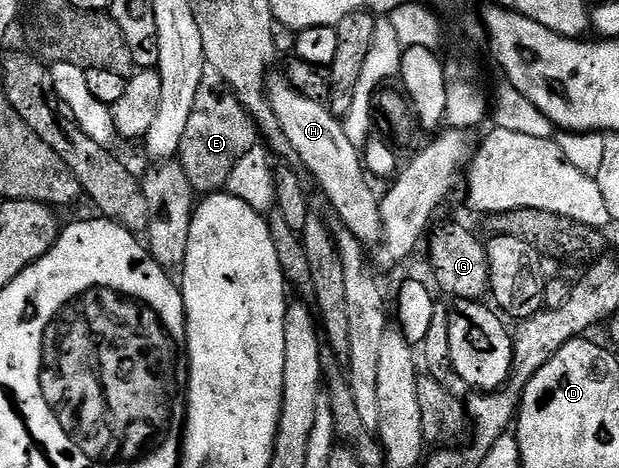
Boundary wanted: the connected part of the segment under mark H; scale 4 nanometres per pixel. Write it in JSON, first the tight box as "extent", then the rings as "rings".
{"extent":[266,77,384,246],"rings":[[[271,77],[266,86],[268,101],[270,102],[274,114],[278,118],[278,124],[283,136],[290,147],[296,151],[298,159],[304,163],[303,171],[316,179],[316,184],[320,188],[324,188],[324,196],[332,203],[334,211],[340,215],[340,220],[347,231],[353,232],[365,246],[375,246],[380,243],[384,235],[384,227],[382,226],[382,214],[380,213],[381,197],[376,196],[374,189],[368,185],[369,177],[366,175],[364,161],[362,159],[361,149],[354,146],[354,142],[350,142],[350,138],[346,138],[346,130],[344,129],[341,117],[334,115],[332,109],[327,103],[319,100],[306,98],[305,95],[298,93],[289,85],[285,77]]]}

